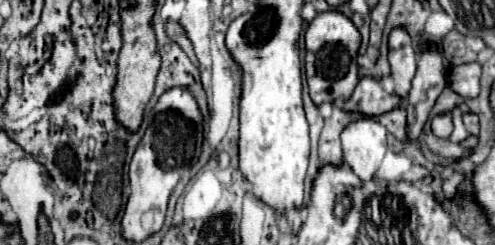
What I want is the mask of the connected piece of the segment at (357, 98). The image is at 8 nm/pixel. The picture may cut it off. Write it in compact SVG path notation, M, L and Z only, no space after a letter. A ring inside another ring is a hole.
M360 78L354 94L344 104L346 112L358 112L362 116L380 116L400 106L396 94L386 94L376 78Z

